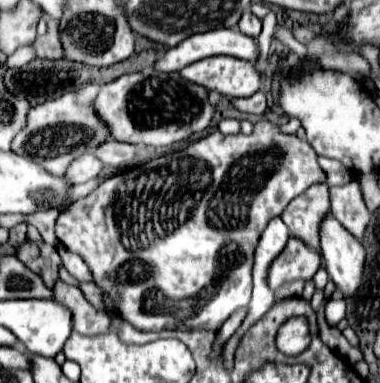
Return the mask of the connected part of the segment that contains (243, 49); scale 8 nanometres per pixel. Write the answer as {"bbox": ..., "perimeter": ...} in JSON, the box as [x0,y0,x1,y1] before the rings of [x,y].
{"bbox":[155,27,259,73],"perimeter":[[[219,27],[213,31],[197,33],[183,39],[179,45],[171,47],[155,63],[155,69],[163,73],[181,71],[189,63],[195,63],[199,59],[213,57],[213,55],[231,55],[247,61],[257,61],[259,47],[253,37],[241,33],[237,27]]]}

